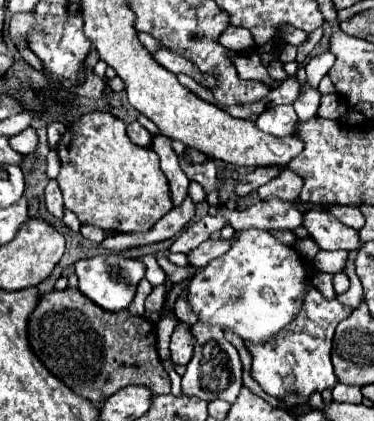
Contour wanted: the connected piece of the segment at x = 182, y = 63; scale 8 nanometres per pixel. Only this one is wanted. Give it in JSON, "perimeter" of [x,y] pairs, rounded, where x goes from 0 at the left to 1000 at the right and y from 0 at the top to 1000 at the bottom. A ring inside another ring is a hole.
{"perimeter":[[[441,114],[414,119],[409,138],[414,138],[414,147],[425,147],[425,152],[430,152],[436,162],[447,162],[452,171],[468,171],[468,176],[489,171],[489,176],[500,176],[500,181],[511,181],[511,185],[521,185],[521,190],[527,190],[532,200],[543,200],[543,204],[570,200],[570,190],[559,190],[553,181],[537,181],[537,176],[516,162],[516,152],[505,152],[495,138],[473,133],[473,128],[463,128],[463,124],[441,119]]]}

